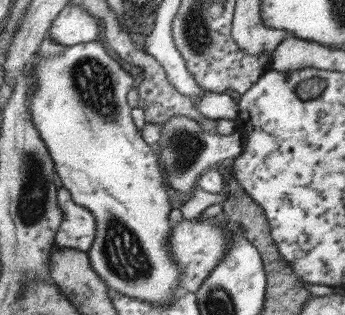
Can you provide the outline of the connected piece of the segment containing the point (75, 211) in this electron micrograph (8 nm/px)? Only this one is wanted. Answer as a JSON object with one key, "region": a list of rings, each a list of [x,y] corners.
{"region":[[[63,186],[58,189],[57,202],[63,211],[63,221],[55,246],[60,250],[74,248],[88,252],[97,238],[97,222],[92,212],[76,204],[71,192]]]}

